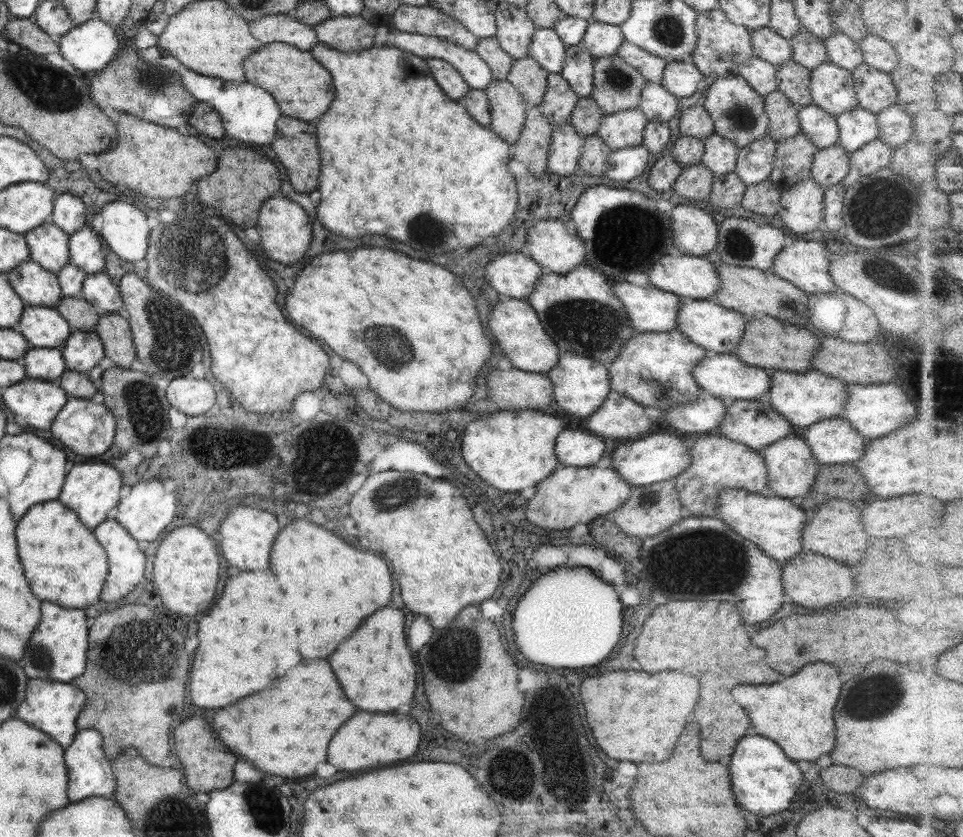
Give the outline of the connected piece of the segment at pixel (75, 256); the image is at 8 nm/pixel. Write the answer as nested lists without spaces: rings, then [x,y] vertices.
[[[81,226],[69,235],[68,253],[70,262],[85,274],[97,274],[105,269],[99,238],[89,226]]]

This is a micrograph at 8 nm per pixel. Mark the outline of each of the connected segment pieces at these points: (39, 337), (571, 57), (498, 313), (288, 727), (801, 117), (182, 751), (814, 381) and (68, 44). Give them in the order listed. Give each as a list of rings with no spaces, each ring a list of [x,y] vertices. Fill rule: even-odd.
[[[25,306],[16,330],[31,349],[61,349],[70,334],[67,321],[55,308],[37,306]]]
[[[582,42],[575,46],[566,46],[565,61],[563,61],[563,67],[559,74],[567,81],[572,92],[578,98],[590,97],[593,90],[592,66],[594,59],[585,50]]]
[[[509,299],[507,302],[495,304],[489,312],[487,330],[491,332],[493,338],[497,338],[495,344],[499,346],[499,350],[503,352],[503,356],[507,358],[511,366],[517,370],[545,374],[555,366],[559,359],[558,348],[552,340],[547,338],[535,310],[529,306],[526,300]]]
[[[301,660],[265,690],[217,710],[211,728],[229,752],[251,762],[257,770],[271,776],[295,778],[311,774],[325,760],[331,736],[353,712],[329,664],[325,660]]]
[[[809,105],[800,108],[797,112],[800,132],[803,133],[813,146],[824,149],[837,144],[838,128],[835,116],[831,116],[817,108]]]
[[[195,716],[195,718],[185,720],[181,726],[177,726],[175,732],[173,732],[173,748],[177,750],[177,758],[183,766],[185,784],[191,790],[211,792],[211,790],[221,790],[221,788],[231,784],[231,778],[233,778],[231,770],[233,770],[233,764],[235,764],[235,756],[221,750],[219,740],[213,738],[211,728],[203,718]]]
[[[765,369],[771,376],[770,398],[774,399],[778,412],[795,428],[804,429],[819,420],[837,417],[847,401],[847,386],[838,379],[825,376],[818,371],[807,371],[803,374]]]
[[[93,17],[57,38],[59,54],[76,72],[96,72],[115,56],[119,42],[115,30]]]

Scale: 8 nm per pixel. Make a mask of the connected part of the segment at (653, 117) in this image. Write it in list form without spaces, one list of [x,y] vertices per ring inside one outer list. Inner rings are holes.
[[[646,82],[637,108],[645,115],[648,121],[657,121],[666,124],[677,116],[678,99],[657,83]]]

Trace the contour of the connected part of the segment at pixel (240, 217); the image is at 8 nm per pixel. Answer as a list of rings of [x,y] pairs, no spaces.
[[[228,146],[217,157],[217,167],[211,174],[205,175],[197,179],[197,194],[203,198],[199,202],[203,202],[206,206],[211,206],[213,210],[225,210],[225,214],[229,214],[229,218],[233,220],[233,224],[243,226],[243,228],[254,227],[257,225],[257,215],[259,207],[263,205],[265,199],[280,195],[279,174],[274,163],[266,155],[259,151],[253,151],[245,147]]]

